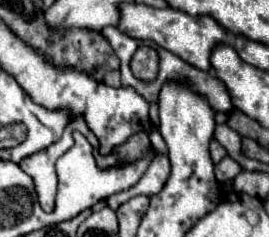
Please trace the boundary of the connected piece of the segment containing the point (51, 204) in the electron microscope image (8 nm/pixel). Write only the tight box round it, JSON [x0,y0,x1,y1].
[19,116,121,212]

